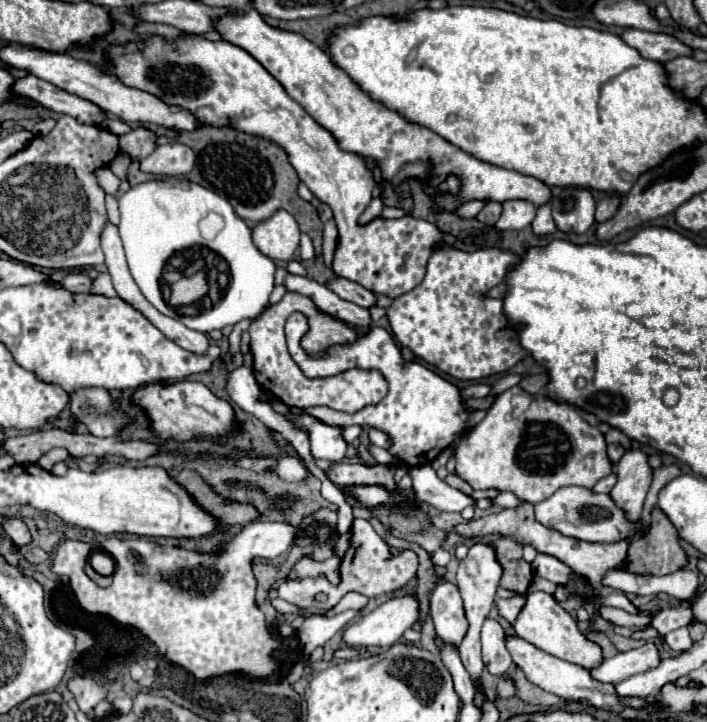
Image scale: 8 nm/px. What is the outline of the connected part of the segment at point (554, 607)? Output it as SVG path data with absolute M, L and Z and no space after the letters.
M535 591L535 593L525 595L525 605L519 611L513 629L515 629L515 633L519 637L525 637L525 641L537 645L539 649L543 649L547 653L553 653L555 657L559 657L563 661L577 663L577 665L581 665L585 669L591 669L593 665L599 665L603 661L599 645L589 641L577 629L577 621L553 599L553 595L547 595L543 591Z

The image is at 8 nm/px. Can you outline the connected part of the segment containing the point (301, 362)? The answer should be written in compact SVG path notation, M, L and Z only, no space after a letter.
M295 312L285 323L285 337L287 337L287 347L293 357L293 361L299 365L305 377L309 379L323 379L323 377L333 377L341 375L349 369L365 369L365 371L379 371L387 383L389 383L389 393L385 399L381 399L377 405L363 407L357 413L341 413L323 405L315 407L289 407L293 415L297 413L307 413L317 417L323 423L329 425L361 425L361 427L375 427L383 433L387 433L391 447L387 449L389 455L397 457L403 465L407 467L417 467L431 463L447 445L453 443L459 431L463 431L469 411L465 409L459 389L449 383L447 379L439 377L431 369L423 367L421 363L405 363L399 347L395 345L393 337L381 329L381 327L369 327L367 333L359 335L353 343L345 345L335 345L325 351L323 357L313 359L307 355L307 351L301 347L301 337L309 331L307 317L303 313Z

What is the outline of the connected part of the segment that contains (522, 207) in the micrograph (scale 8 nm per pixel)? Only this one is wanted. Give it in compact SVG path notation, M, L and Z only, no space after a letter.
M505 201L497 229L523 229L531 225L537 207L531 201Z

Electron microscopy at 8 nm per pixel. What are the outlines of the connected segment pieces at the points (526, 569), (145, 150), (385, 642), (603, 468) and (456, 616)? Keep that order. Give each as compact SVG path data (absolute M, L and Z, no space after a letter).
M505 537L491 539L491 545L495 549L499 565L503 567L503 577L501 577L499 585L517 595L525 595L527 585L533 579L533 571L531 571L531 565L525 563L521 557L521 545L517 545L517 541L509 541Z
M133 129L121 137L121 149L131 159L137 157L141 161L155 149L155 139L157 139L157 135L147 129Z
M411 595L391 599L365 617L353 621L341 635L345 647L361 649L369 645L391 647L397 643L405 629L413 627L419 619L419 601Z
M519 385L501 393L495 403L489 407L485 419L473 427L473 431L461 441L455 451L457 461L457 475L467 481L473 489L497 489L497 491L511 491L521 501L537 503L545 497L551 497L559 487L565 485L581 485L591 489L599 479L607 477L613 469L607 457L607 443L601 435L599 427L589 425L577 409L571 405L557 405L555 401L545 401L545 397L535 395L529 409L521 417L509 419L511 413L511 397L521 393Z
M447 579L437 583L431 595L431 619L435 631L441 633L445 641L453 641L453 645L461 643L461 637L465 635L465 611L455 583Z

